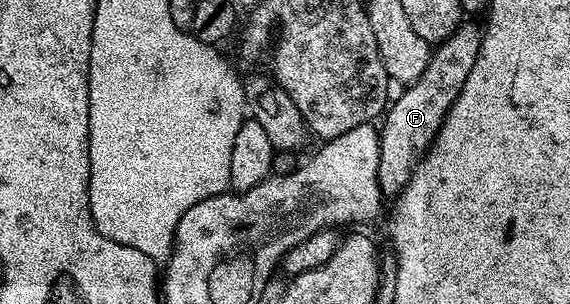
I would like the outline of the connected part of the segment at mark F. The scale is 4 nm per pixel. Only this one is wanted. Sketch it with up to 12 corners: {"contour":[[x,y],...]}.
{"contour":[[463,21],[384,112],[377,180],[404,191],[479,57]]}

